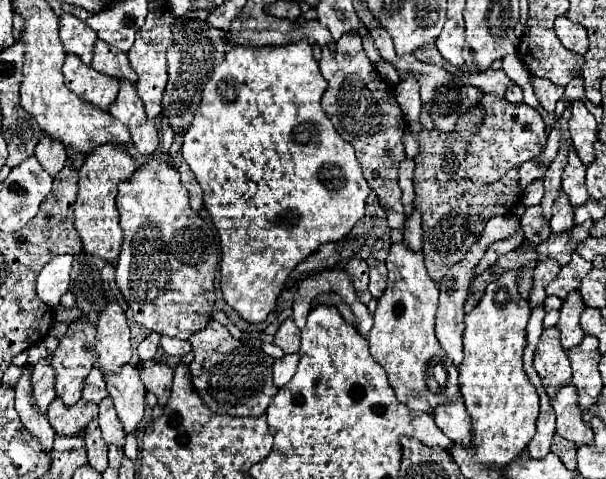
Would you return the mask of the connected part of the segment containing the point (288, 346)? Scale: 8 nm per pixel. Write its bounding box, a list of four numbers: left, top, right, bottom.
[274,318,300,354]

